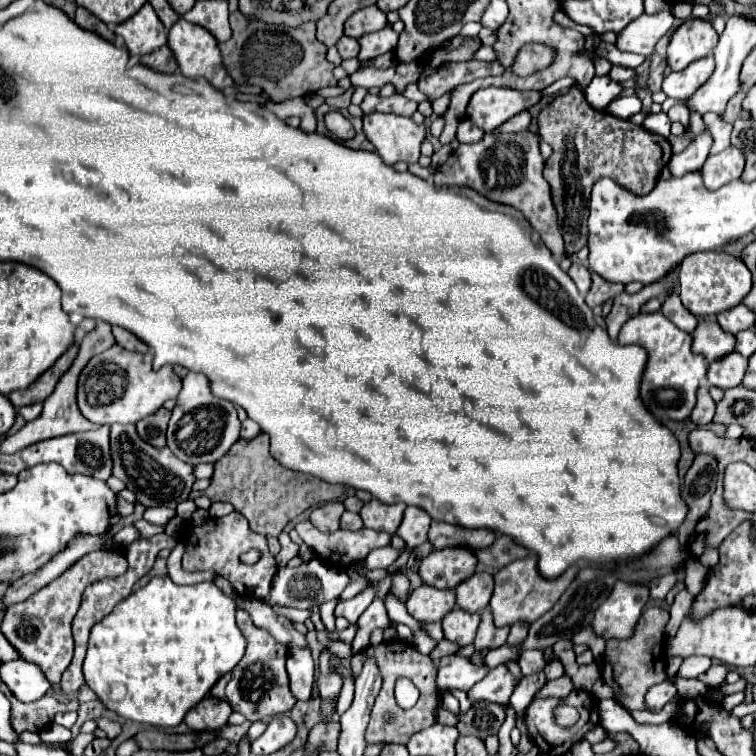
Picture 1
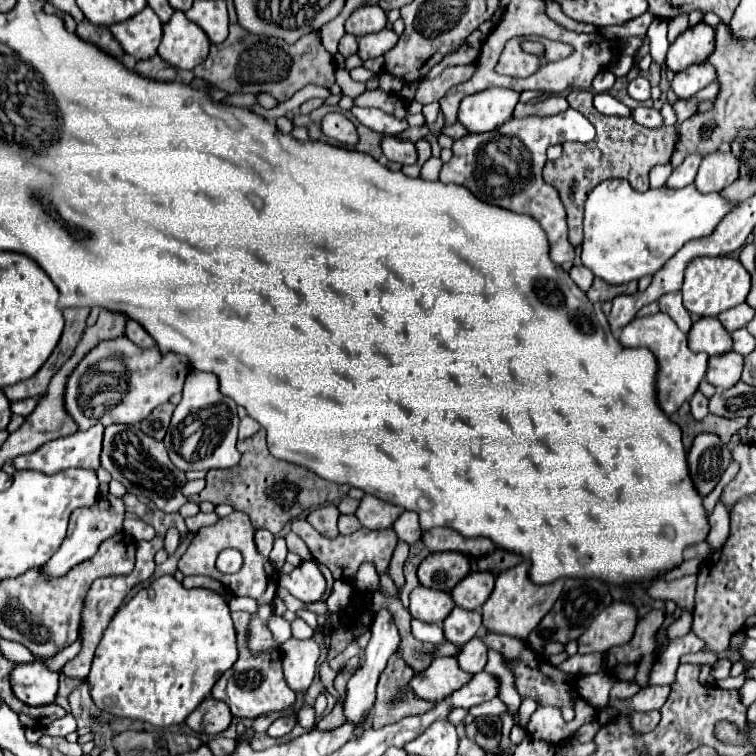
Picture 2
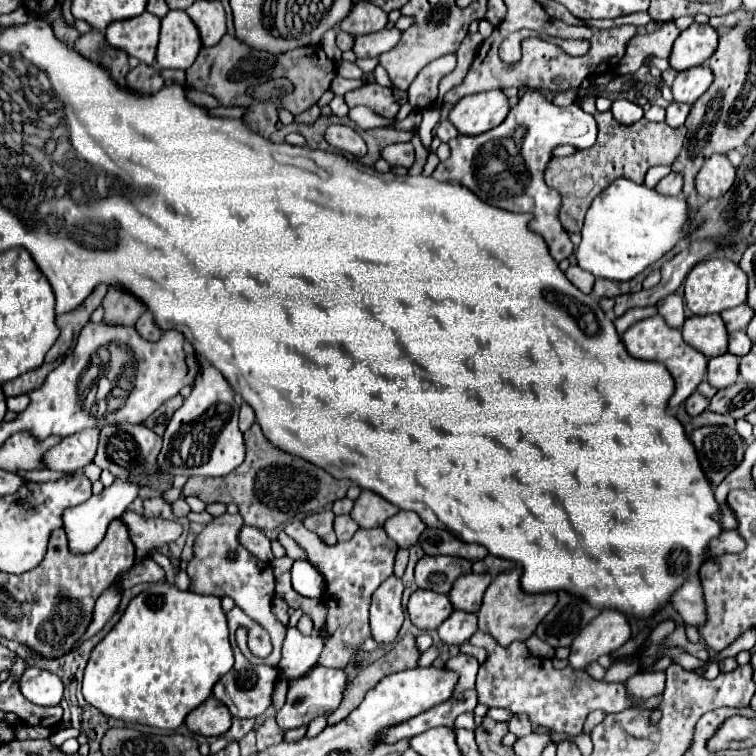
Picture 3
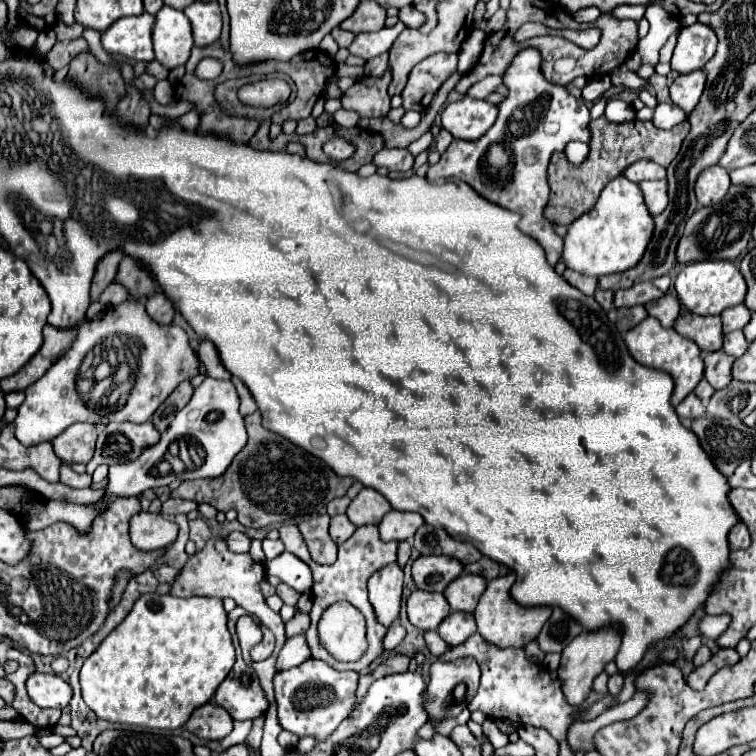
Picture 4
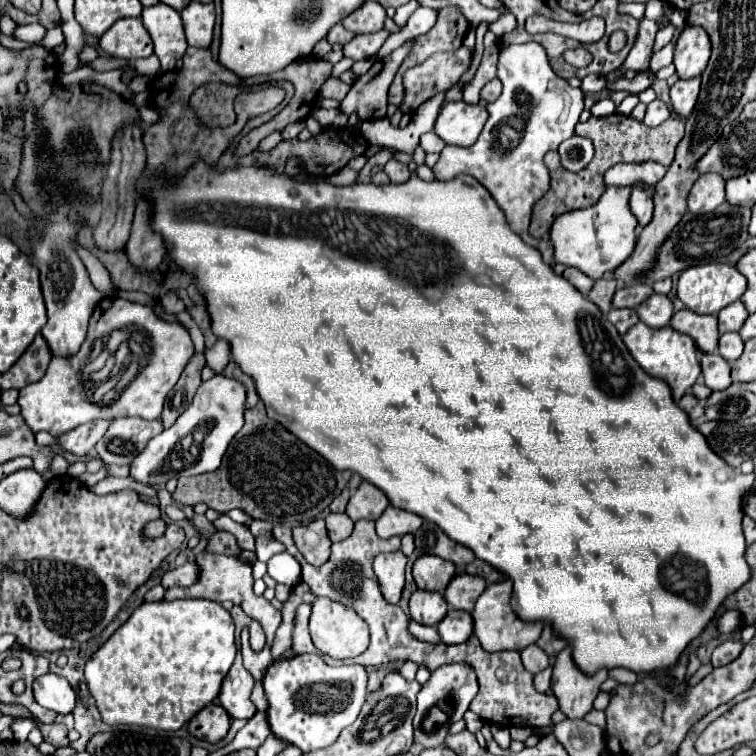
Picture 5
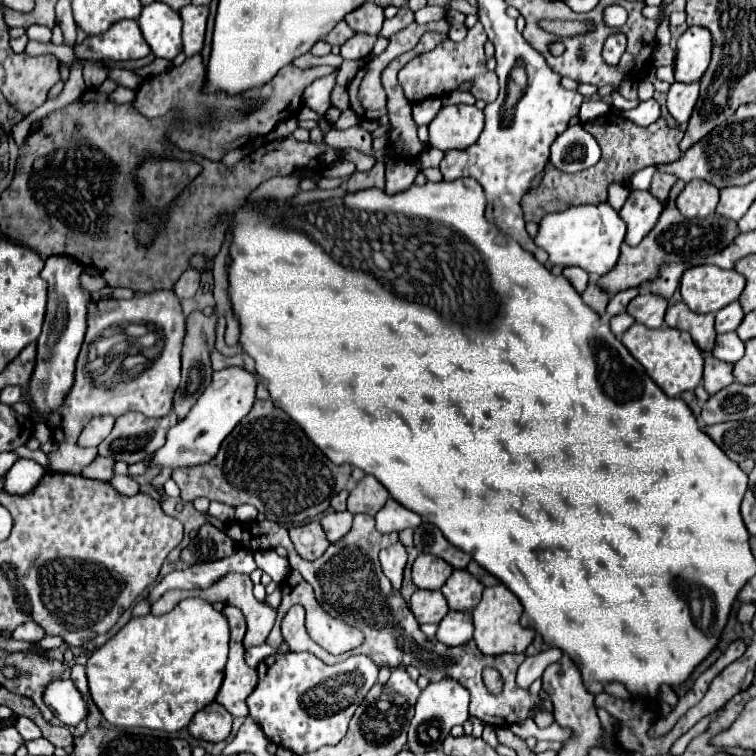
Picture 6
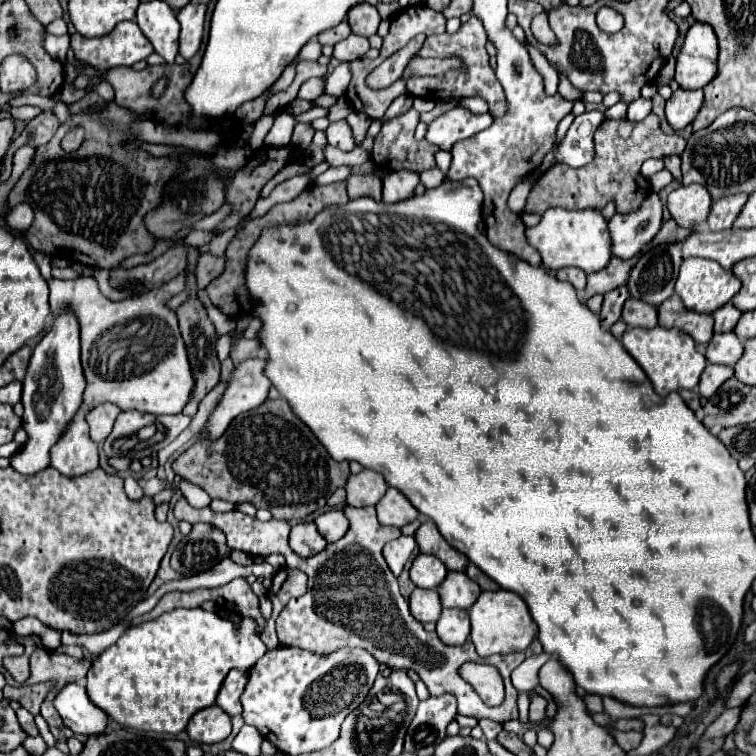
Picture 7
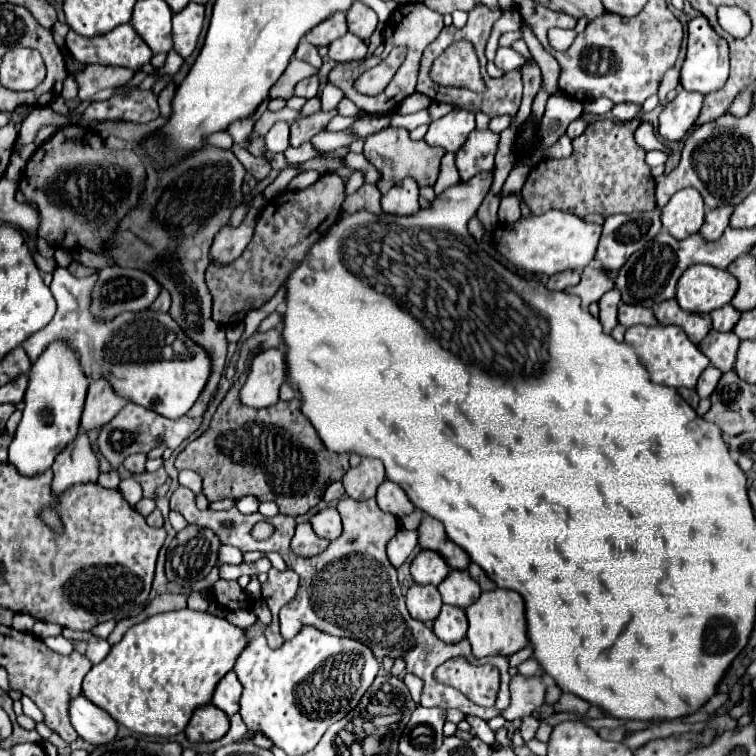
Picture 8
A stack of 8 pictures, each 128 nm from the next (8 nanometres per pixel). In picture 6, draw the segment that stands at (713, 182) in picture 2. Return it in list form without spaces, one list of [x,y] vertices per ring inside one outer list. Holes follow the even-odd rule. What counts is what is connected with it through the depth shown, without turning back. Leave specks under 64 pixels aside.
[[[692,180],[676,198],[676,208],[686,218],[706,218],[716,210],[718,204],[718,188],[704,182]]]

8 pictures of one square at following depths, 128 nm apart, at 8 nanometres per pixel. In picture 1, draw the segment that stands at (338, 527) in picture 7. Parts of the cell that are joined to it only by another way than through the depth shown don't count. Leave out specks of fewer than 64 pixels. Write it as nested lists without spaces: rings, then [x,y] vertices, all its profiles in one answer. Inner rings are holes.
[[[344,512],[342,518],[340,518],[340,528],[344,528],[344,530],[360,530],[362,528],[362,520],[354,512]]]

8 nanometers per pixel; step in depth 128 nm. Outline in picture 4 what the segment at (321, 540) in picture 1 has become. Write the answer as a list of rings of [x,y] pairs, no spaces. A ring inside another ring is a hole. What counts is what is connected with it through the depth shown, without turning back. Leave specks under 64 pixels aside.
[[[282,526],[280,530],[280,540],[284,542],[286,550],[292,552],[294,556],[298,556],[302,562],[306,562],[312,570],[312,610],[310,610],[310,628],[306,632],[306,642],[310,646],[310,652],[312,652],[312,658],[318,658],[318,660],[324,660],[326,664],[330,664],[332,668],[336,670],[364,670],[368,668],[378,656],[384,654],[384,636],[388,632],[386,626],[382,626],[376,618],[376,612],[372,608],[368,599],[368,590],[366,590],[366,582],[368,578],[372,576],[372,572],[376,572],[378,568],[382,568],[386,562],[392,562],[396,558],[396,548],[398,548],[398,542],[382,542],[380,536],[378,536],[378,528],[376,526],[360,526],[356,528],[354,536],[350,536],[344,544],[338,546],[338,560],[330,566],[320,566],[316,562],[310,560],[310,554],[306,550],[306,544],[300,536],[300,530],[296,526]],[[338,600],[346,600],[346,602],[352,602],[364,616],[366,616],[366,624],[368,624],[368,652],[366,656],[362,656],[360,660],[356,662],[338,662],[334,660],[332,656],[328,656],[326,650],[318,650],[318,634],[316,634],[316,624],[318,624],[318,618],[322,614],[322,610],[328,606],[328,604],[334,604]]]

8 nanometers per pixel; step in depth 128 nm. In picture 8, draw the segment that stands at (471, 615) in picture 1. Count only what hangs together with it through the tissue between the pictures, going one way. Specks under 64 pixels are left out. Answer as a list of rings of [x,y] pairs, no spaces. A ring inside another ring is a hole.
[[[442,606],[442,612],[434,620],[434,634],[442,642],[458,642],[466,636],[466,614],[456,606]]]

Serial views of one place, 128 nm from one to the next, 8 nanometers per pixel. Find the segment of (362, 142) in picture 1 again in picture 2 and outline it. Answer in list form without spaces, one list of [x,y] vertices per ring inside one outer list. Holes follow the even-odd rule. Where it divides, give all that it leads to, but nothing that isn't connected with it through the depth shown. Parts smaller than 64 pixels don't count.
[[[360,126],[360,128],[358,128],[358,134],[364,138],[364,152],[378,160],[378,158],[382,156],[380,144],[382,144],[382,138],[384,138],[384,136],[378,134],[378,132],[374,132],[374,130],[370,130],[370,128],[366,128],[366,126]]]

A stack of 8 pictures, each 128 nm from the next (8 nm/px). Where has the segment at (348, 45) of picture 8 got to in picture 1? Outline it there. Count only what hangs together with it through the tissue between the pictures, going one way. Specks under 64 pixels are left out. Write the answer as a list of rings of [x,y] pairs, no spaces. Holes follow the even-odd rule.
[[[386,26],[386,28],[378,30],[378,32],[362,36],[358,42],[360,42],[358,60],[366,62],[366,60],[370,60],[374,56],[392,52],[396,48],[396,44],[398,44],[398,34],[392,30],[392,26]]]

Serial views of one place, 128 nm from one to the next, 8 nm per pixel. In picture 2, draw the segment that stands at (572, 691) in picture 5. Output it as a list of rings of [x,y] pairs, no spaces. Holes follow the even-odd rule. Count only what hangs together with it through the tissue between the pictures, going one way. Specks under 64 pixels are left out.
[[[612,602],[578,638],[578,654],[606,652],[612,646],[626,644],[636,626],[636,608],[624,602]]]

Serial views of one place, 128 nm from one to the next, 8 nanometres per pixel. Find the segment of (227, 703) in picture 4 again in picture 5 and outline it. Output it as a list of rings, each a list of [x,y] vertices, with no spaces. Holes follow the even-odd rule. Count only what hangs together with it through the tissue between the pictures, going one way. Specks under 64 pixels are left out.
[[[236,654],[236,660],[230,668],[230,672],[226,674],[220,694],[218,694],[218,702],[226,708],[226,712],[230,714],[230,718],[252,718],[256,712],[256,706],[250,700],[250,694],[254,690],[254,678],[250,676],[250,672],[242,666],[242,658],[240,654]]]

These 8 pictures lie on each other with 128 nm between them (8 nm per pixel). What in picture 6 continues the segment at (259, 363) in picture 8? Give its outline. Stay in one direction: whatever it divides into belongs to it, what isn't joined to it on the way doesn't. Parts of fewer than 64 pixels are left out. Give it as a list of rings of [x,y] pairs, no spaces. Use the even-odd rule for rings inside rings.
[[[230,366],[220,372],[214,372],[210,386],[194,404],[190,414],[180,424],[170,428],[166,444],[152,458],[152,466],[182,468],[182,466],[196,466],[196,464],[204,464],[212,460],[222,440],[254,406],[256,386],[258,386],[258,378],[240,366]]]

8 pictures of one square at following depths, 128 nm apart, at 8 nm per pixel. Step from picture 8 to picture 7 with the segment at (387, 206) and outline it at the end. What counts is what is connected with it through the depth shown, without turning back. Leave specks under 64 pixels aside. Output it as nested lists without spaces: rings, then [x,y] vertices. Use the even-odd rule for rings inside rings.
[[[390,172],[382,182],[382,202],[396,204],[414,196],[416,186],[420,184],[420,176],[416,172]]]

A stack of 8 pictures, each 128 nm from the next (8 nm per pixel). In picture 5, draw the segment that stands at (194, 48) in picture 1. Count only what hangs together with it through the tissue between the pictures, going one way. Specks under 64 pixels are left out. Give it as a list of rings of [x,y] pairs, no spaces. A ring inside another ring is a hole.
[[[158,2],[156,6],[144,8],[142,22],[154,42],[154,54],[160,58],[162,70],[172,70],[186,52],[186,38],[178,10]]]

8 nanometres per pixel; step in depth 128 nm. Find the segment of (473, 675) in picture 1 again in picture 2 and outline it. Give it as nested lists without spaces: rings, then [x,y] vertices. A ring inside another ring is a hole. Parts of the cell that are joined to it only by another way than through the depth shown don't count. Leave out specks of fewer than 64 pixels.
[[[434,658],[430,668],[414,674],[408,682],[410,690],[426,700],[426,702],[438,702],[444,700],[444,696],[450,696],[456,688],[464,686],[472,676],[464,670],[460,670],[456,658]]]

